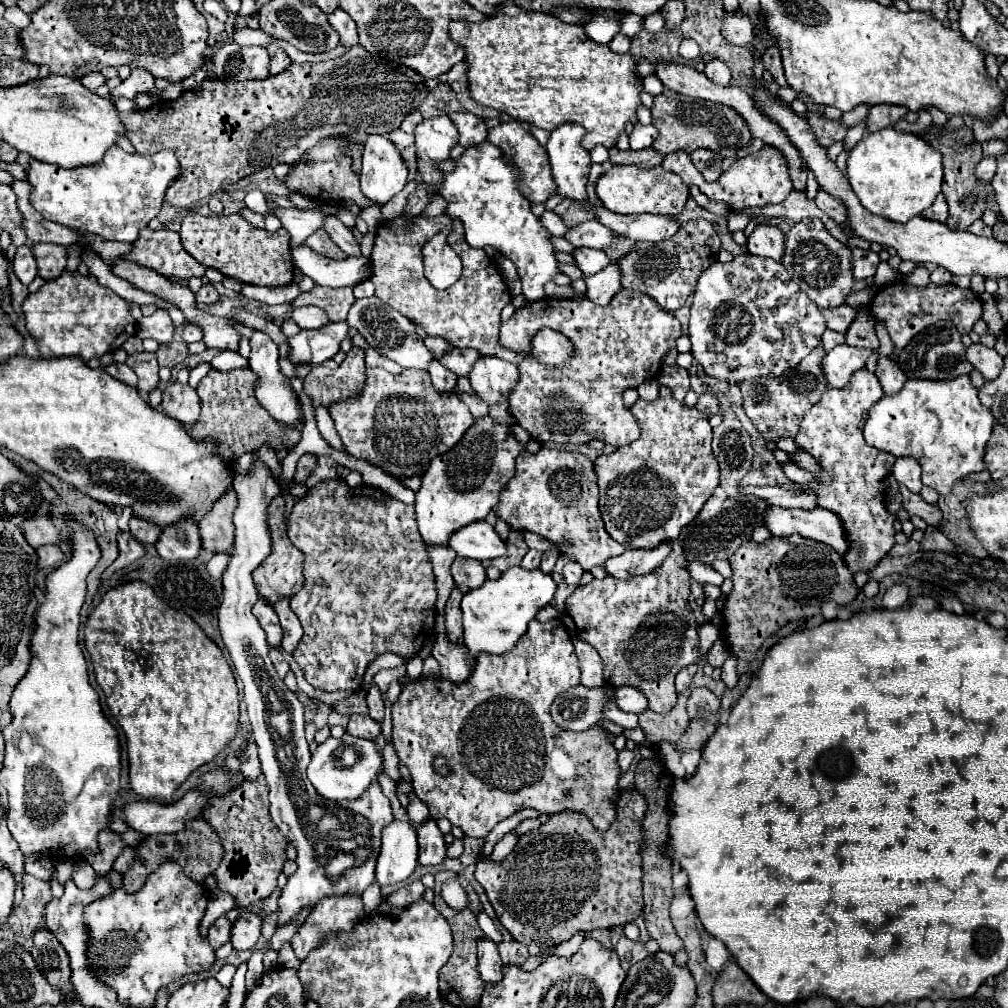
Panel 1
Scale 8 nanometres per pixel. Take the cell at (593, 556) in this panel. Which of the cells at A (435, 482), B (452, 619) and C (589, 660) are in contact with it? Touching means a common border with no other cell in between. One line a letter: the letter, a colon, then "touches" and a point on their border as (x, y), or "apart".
A: touches (515, 472)
B: apart
C: apart

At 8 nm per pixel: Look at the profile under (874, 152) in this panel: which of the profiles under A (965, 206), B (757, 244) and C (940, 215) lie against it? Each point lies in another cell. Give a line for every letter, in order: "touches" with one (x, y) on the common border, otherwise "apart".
A: touches (941, 159)
B: apart
C: touches (932, 203)

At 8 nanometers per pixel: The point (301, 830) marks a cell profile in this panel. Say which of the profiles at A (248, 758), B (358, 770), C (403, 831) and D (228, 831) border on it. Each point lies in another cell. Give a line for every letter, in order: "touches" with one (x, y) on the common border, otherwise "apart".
A: touches (257, 754)
B: touches (325, 796)
C: touches (380, 848)
D: touches (269, 809)

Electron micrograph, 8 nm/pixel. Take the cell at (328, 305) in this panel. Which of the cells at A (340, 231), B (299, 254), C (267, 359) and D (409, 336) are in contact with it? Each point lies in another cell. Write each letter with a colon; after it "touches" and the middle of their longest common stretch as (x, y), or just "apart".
A: apart
B: touches (335, 287)
C: apart
D: touches (349, 309)

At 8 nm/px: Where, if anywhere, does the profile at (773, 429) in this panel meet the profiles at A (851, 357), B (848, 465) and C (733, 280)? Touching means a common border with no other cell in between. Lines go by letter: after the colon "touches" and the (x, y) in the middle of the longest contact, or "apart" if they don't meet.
A: touches (822, 371)
B: touches (808, 409)
C: touches (783, 372)

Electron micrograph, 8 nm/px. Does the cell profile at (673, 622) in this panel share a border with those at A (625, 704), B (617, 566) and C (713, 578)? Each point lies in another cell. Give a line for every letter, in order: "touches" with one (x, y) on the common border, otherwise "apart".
A: touches (635, 688)
B: touches (644, 573)
C: touches (688, 571)

